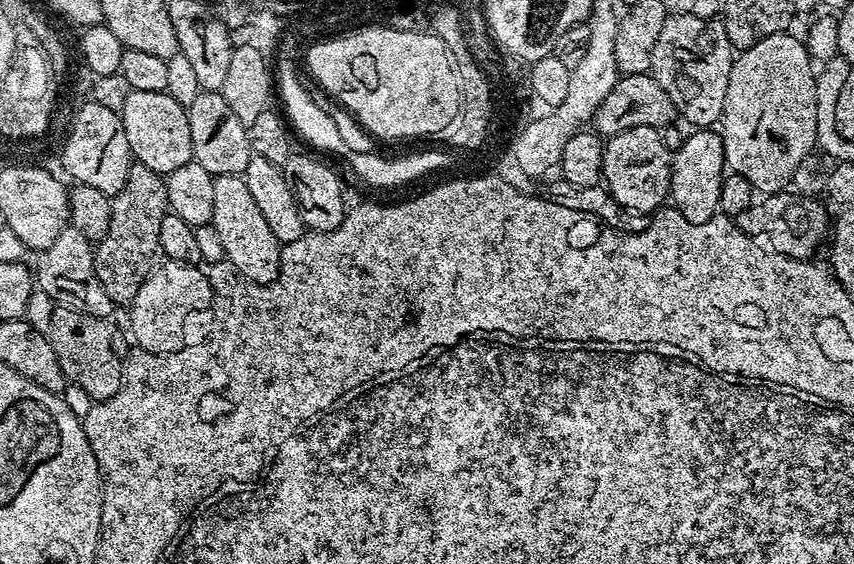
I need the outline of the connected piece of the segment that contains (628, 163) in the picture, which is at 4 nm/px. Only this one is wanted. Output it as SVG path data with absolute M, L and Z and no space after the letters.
M638 126L607 137L602 180L609 194L623 208L630 212L655 213L669 199L672 186L672 156L663 144L661 133L654 128Z

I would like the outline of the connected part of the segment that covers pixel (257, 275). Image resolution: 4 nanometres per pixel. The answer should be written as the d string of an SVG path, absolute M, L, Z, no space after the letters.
M243 175L214 176L214 214L210 225L216 231L216 240L220 243L223 259L236 267L240 276L245 276L255 284L274 282L280 269L281 244L270 230L266 218L258 211Z

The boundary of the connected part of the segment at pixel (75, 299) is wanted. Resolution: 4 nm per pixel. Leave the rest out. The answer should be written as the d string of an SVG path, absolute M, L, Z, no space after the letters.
M71 226L62 230L50 246L39 249L34 265L34 284L39 291L49 296L61 308L73 308L82 314L111 317L114 305L110 294L102 290L102 282L98 282L98 274L94 270L94 244L82 234L82 230Z

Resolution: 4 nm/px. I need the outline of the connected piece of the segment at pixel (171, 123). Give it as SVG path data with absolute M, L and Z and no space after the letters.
M129 91L119 114L133 157L139 163L150 166L150 170L167 174L178 170L178 166L186 166L186 162L193 159L190 122L185 105L174 102L174 98L170 98L167 92Z

